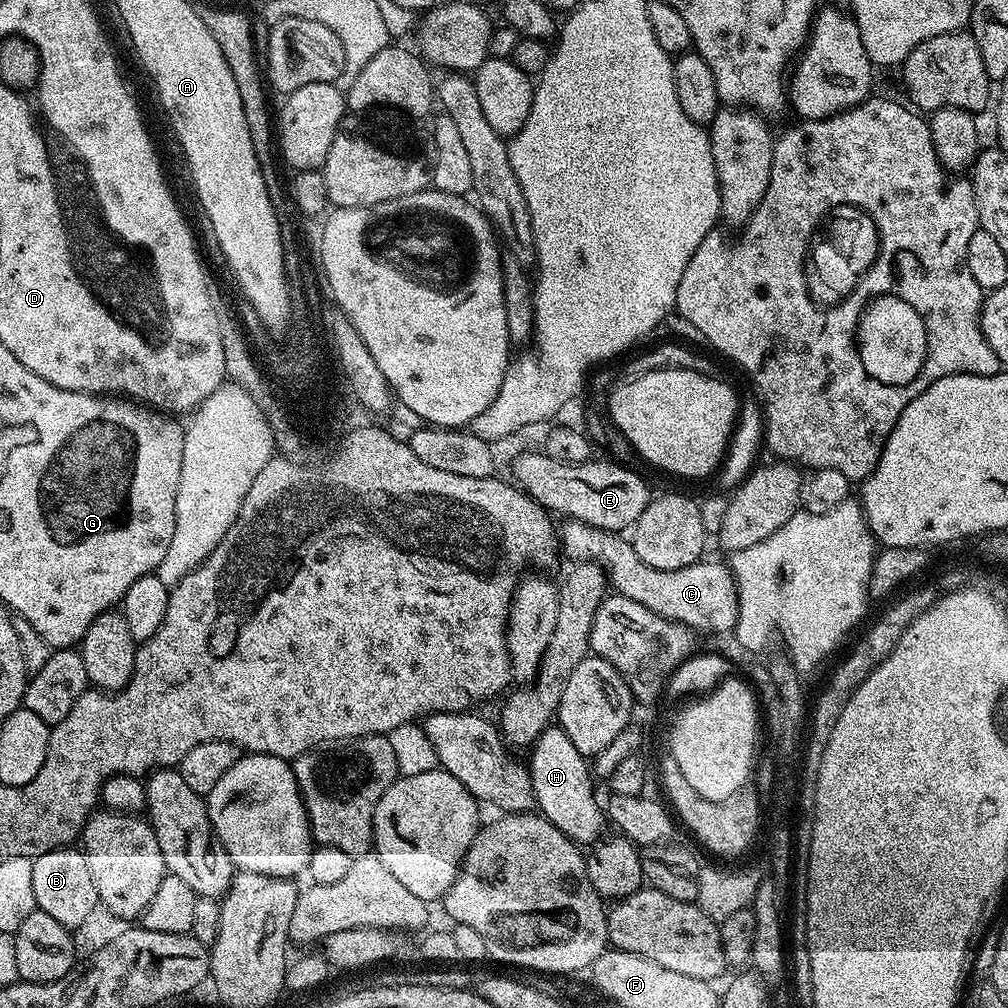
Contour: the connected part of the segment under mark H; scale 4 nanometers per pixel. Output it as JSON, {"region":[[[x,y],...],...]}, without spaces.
{"region":[[[549,726],[531,745],[531,752],[532,757],[527,757],[526,763],[539,815],[545,816],[554,826],[558,826],[558,830],[562,830],[562,834],[581,845],[597,843],[605,835],[606,812],[601,801],[600,804],[596,801],[589,761],[574,747],[574,742],[566,738],[559,726]]]}

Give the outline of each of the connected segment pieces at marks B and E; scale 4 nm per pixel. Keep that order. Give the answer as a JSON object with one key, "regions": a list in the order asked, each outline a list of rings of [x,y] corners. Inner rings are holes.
{"regions":[[[[76,846],[55,848],[35,857],[32,865],[34,866],[34,898],[37,909],[50,914],[50,918],[54,918],[54,922],[58,922],[63,928],[73,930],[81,926],[90,910],[94,909],[98,903],[94,890],[94,874],[90,874],[90,862],[85,858],[83,851]]],[[[536,450],[522,453],[513,462],[512,472],[516,475],[515,483],[542,508],[554,514],[562,512],[569,520],[601,528],[604,532],[620,534],[638,522],[642,510],[646,510],[650,493],[647,482],[638,473],[631,472],[631,467],[608,460],[593,458],[585,464],[563,464]]]]}

